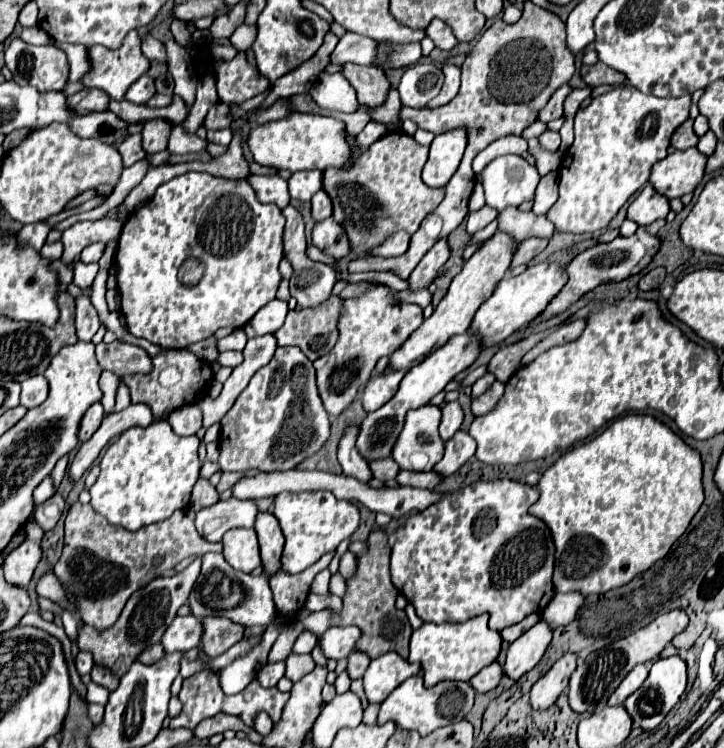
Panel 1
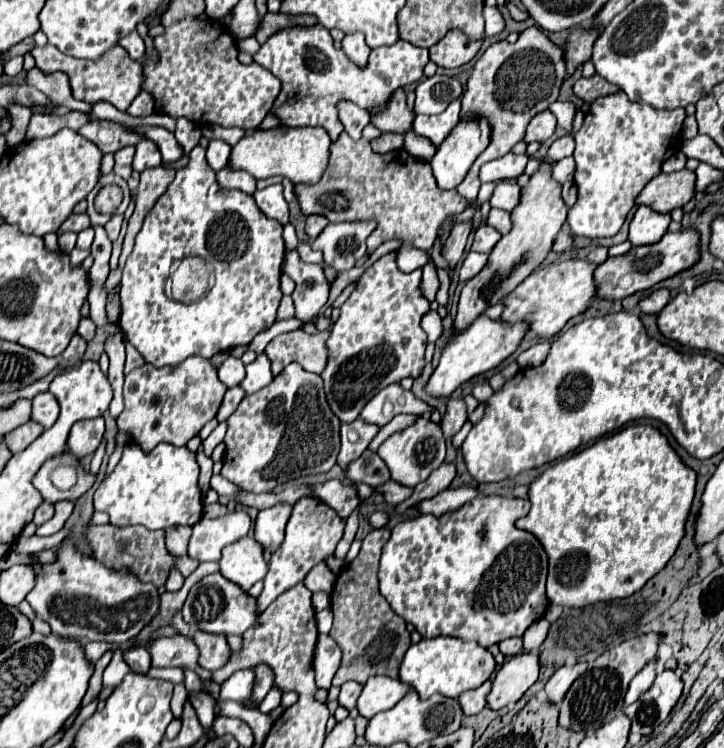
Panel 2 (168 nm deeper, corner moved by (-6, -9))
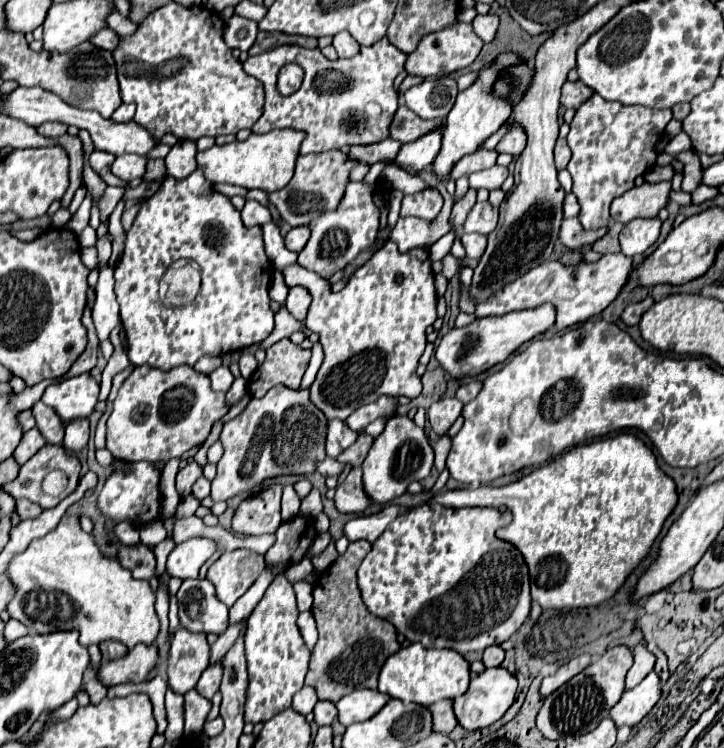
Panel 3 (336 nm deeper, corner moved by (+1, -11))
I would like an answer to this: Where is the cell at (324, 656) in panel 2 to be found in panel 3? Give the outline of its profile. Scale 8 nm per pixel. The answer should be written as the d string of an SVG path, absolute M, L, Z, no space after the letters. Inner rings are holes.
M303 686L297 694L295 694L295 698L293 698L293 708L297 710L297 712L301 712L301 714L309 714L311 710L313 710L313 706L317 704L317 692L315 692L315 688L313 686Z

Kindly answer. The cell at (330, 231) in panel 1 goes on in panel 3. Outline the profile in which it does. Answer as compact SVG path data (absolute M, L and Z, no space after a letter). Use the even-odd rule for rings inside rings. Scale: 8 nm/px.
M387 160L375 162L363 182L347 184L343 204L339 204L335 212L325 212L323 216L319 216L319 220L309 224L311 238L307 246L299 252L299 260L297 260L303 268L319 272L323 278L331 278L337 270L351 264L365 248L369 248L375 242L377 230L379 230L379 208L373 204L371 184L381 176L387 164L389 164Z

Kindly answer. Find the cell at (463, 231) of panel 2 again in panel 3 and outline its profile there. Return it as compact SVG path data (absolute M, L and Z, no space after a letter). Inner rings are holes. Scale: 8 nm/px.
M469 188L469 192L467 192L467 194L453 206L453 210L451 210L449 222L451 222L453 230L463 228L463 224L465 224L465 220L467 220L467 214L471 212L473 206L475 206L475 190Z

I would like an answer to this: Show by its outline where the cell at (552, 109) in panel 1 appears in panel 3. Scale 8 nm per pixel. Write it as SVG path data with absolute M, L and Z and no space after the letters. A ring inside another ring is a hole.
M513 126L511 132L507 132L507 136L497 144L497 152L507 152L513 156L519 156L523 152L527 144L527 134L523 130L523 126Z

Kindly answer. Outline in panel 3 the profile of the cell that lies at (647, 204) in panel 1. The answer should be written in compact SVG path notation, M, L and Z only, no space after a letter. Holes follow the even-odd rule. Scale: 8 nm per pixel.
M635 218L635 220L631 220L629 224L623 226L623 230L619 234L621 252L625 256L643 254L647 248L651 248L657 242L659 230L661 230L661 220L659 218L651 218L651 220Z

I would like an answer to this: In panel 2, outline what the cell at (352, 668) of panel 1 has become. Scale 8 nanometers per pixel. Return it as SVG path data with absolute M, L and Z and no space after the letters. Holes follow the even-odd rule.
M346 682L342 688L340 688L340 694L338 694L338 704L346 710L352 710L356 706L356 700L358 700L358 694L362 690L362 684L358 682Z

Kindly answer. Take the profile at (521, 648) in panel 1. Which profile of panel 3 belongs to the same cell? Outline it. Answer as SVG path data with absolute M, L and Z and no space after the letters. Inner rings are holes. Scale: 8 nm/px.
M503 666L487 668L483 674L479 674L477 678L471 680L469 690L463 696L455 698L455 714L457 714L457 720L467 730L485 728L489 724L493 724L495 720L499 720L509 710L509 706L515 700L515 694L517 694L517 678L515 678L515 674L511 674Z

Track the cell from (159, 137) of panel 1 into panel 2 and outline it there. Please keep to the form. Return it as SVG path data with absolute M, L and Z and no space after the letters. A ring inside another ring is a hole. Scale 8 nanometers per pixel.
M150 140L138 142L134 162L132 162L132 170L142 172L146 168L156 168L160 164L162 164L162 156L158 154L158 148L154 146L154 142L150 142Z

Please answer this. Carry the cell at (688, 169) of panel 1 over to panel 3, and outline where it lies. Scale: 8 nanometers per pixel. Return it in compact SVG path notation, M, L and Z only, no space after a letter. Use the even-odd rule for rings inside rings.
M671 182L641 184L615 198L611 204L611 218L627 224L633 218L655 218L661 208L667 206L671 194Z

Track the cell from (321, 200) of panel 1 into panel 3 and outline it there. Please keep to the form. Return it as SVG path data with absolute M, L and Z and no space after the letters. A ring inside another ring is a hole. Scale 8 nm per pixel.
M297 226L297 228L291 228L291 232L285 236L285 246L287 246L289 250L293 250L293 252L299 252L299 250L307 244L309 236L311 236L309 226Z

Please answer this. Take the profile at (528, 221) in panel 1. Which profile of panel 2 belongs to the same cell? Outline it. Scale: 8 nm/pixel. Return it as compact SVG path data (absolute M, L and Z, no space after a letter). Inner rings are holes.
M492 208L492 210L490 210L490 214L488 214L488 218L486 218L486 224L488 224L488 226L492 226L492 228L496 228L500 234L506 234L506 232L510 232L510 228L512 228L510 212Z

